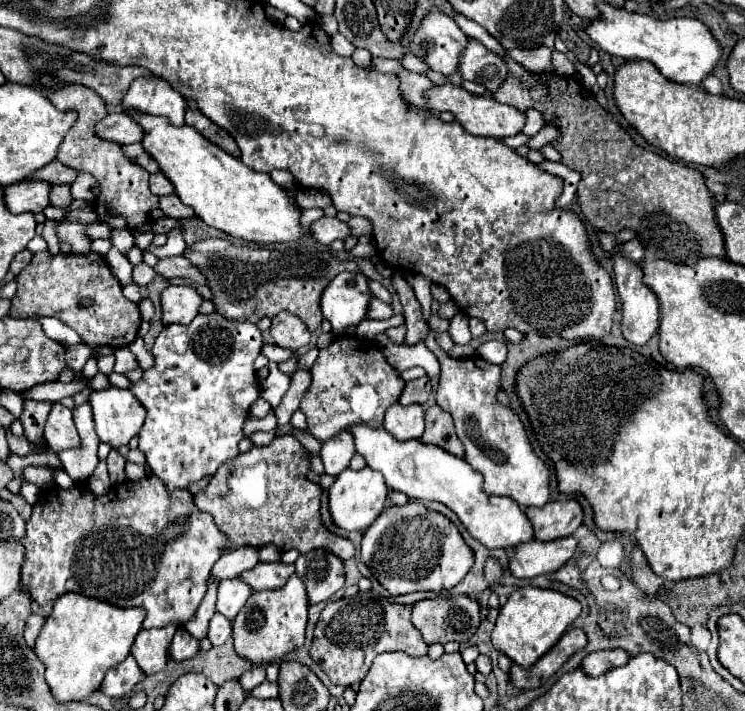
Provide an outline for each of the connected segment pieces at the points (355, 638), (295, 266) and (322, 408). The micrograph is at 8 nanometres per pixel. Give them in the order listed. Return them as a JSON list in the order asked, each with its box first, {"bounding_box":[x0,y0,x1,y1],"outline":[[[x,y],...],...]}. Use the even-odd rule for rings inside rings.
[{"bounding_box":[309,595,427,687],"outline":[[[373,595],[369,599],[357,597],[357,601],[357,605],[345,599],[329,603],[321,611],[321,619],[315,627],[309,655],[333,685],[349,687],[359,683],[379,653],[405,651],[409,655],[427,655],[427,645],[421,639],[421,633],[409,621],[409,611],[405,605]]]},{"bounding_box":[183,239,359,331],"outline":[[[205,239],[187,247],[183,255],[207,275],[215,295],[215,309],[223,317],[235,321],[259,321],[263,317],[275,317],[285,309],[301,317],[309,331],[315,331],[323,321],[319,305],[321,291],[325,291],[331,279],[339,273],[359,271],[357,263],[339,261],[329,251],[317,251],[309,245],[287,249],[283,255],[281,251],[231,245],[225,239]]]},{"bounding_box":[301,335,405,439],"outline":[[[349,335],[337,337],[329,347],[319,351],[311,367],[311,387],[301,399],[301,411],[307,417],[307,429],[317,439],[329,439],[337,431],[349,429],[353,423],[381,427],[387,407],[399,401],[405,387],[399,371],[389,365],[383,351],[371,339],[355,339]]]}]

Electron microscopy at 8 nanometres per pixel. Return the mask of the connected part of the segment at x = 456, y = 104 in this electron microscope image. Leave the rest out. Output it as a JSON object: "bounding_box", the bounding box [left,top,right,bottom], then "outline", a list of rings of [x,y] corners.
{"bounding_box":[427,85,525,139],"outline":[[[443,85],[443,87],[433,87],[429,93],[427,93],[427,101],[429,101],[429,109],[435,111],[435,113],[441,113],[441,111],[451,111],[455,115],[455,119],[461,123],[461,127],[471,133],[471,135],[477,135],[477,137],[495,137],[495,139],[505,139],[505,137],[513,137],[517,133],[523,131],[525,127],[525,113],[517,111],[515,107],[509,107],[509,105],[501,105],[497,103],[497,99],[493,99],[491,95],[473,95],[469,91],[465,91],[463,87],[457,87],[457,85]]]}

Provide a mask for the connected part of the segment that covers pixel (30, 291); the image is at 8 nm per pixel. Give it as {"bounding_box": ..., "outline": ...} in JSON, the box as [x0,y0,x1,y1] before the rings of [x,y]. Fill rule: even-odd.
{"bounding_box":[11,253,141,347],"outline":[[[49,253],[33,255],[31,263],[17,275],[17,293],[11,299],[11,317],[49,315],[69,325],[91,347],[129,347],[141,325],[137,303],[125,299],[119,281],[113,277],[105,257],[97,253],[63,255],[49,259]]]}

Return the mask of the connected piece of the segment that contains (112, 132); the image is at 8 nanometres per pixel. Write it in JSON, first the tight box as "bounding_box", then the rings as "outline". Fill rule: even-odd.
{"bounding_box":[97,113,143,145],"outline":[[[113,113],[107,115],[99,125],[97,125],[97,135],[101,139],[111,139],[115,143],[121,145],[129,145],[129,143],[137,143],[143,139],[143,131],[141,125],[135,123],[129,115],[125,113]]]}

